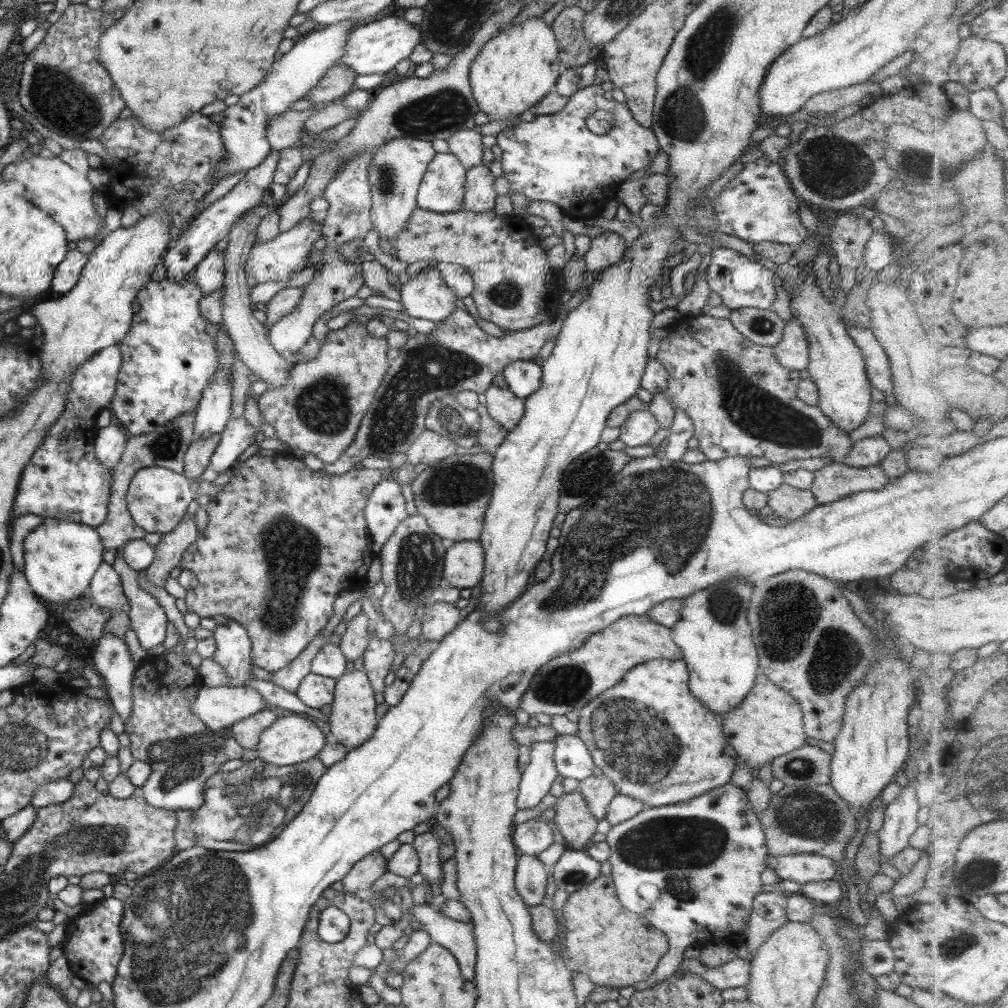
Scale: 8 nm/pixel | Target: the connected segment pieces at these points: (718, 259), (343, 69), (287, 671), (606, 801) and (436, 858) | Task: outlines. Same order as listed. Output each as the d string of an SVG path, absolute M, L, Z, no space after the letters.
M714 249L711 262L704 274L710 291L715 292L723 300L724 306L731 310L739 308L771 309L776 300L774 276L762 264L744 257L731 249Z
M338 63L330 68L320 79L318 86L302 99L311 100L319 107L343 98L356 88L354 84L356 77L357 74L352 68L348 68L344 63Z
M320 633L317 634L314 640L290 664L276 672L271 672L270 681L290 693L296 693L304 677L311 672L312 659L325 644L323 636Z
M590 775L579 782L578 790L584 795L589 811L596 821L604 820L611 800L617 795L618 790L613 780L605 776Z
M433 832L415 836L413 847L419 856L419 872L432 883L443 878L441 840Z

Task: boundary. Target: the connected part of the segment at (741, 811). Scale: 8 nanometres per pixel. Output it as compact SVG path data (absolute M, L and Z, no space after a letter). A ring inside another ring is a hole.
M734 783L711 788L708 792L690 800L661 807L647 807L631 820L612 827L606 834L610 846L611 877L615 891L630 912L644 916L652 926L667 936L669 951L662 957L656 970L642 982L635 984L636 990L647 991L657 983L670 978L678 971L686 948L706 948L708 944L720 944L724 940L746 942L749 918L752 914L754 897L762 890L760 874L767 867L769 852L766 834L745 788ZM678 874L689 876L695 895L687 898L674 887L673 879Z

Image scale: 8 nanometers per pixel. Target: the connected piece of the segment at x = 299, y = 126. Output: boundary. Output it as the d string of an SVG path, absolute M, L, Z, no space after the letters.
M312 108L302 112L288 110L280 116L275 116L267 128L270 146L277 151L294 146L301 139L305 122L315 111L316 109Z

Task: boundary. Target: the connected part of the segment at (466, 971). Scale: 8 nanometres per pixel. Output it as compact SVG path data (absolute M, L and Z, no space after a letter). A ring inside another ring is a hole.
M427 903L414 905L411 915L421 922L422 930L431 936L431 942L447 948L457 959L461 975L470 981L475 980L477 946L472 924L440 914L437 908Z

